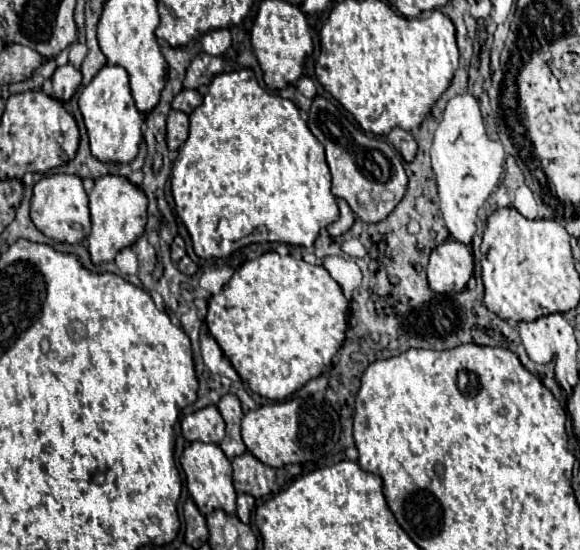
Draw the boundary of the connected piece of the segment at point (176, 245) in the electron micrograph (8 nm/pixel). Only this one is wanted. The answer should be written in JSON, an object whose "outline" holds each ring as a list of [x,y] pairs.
{"outline":[[[176,236],[171,245],[171,258],[175,263],[178,263],[185,255],[185,242],[180,236]]]}

